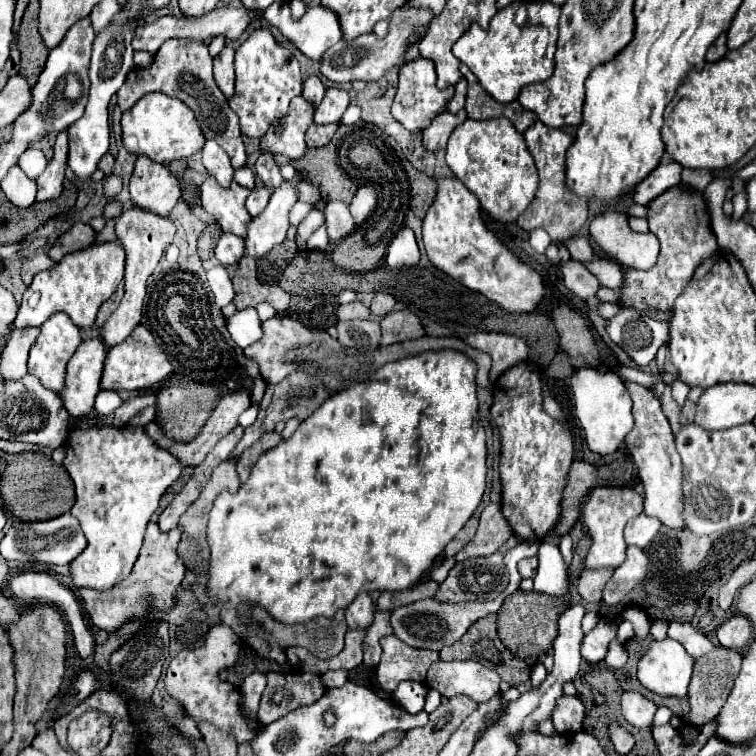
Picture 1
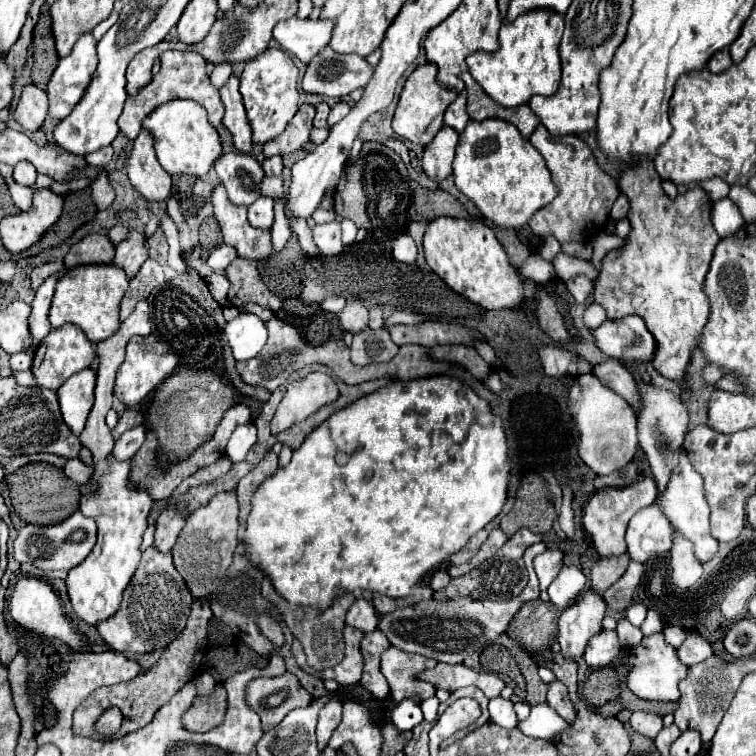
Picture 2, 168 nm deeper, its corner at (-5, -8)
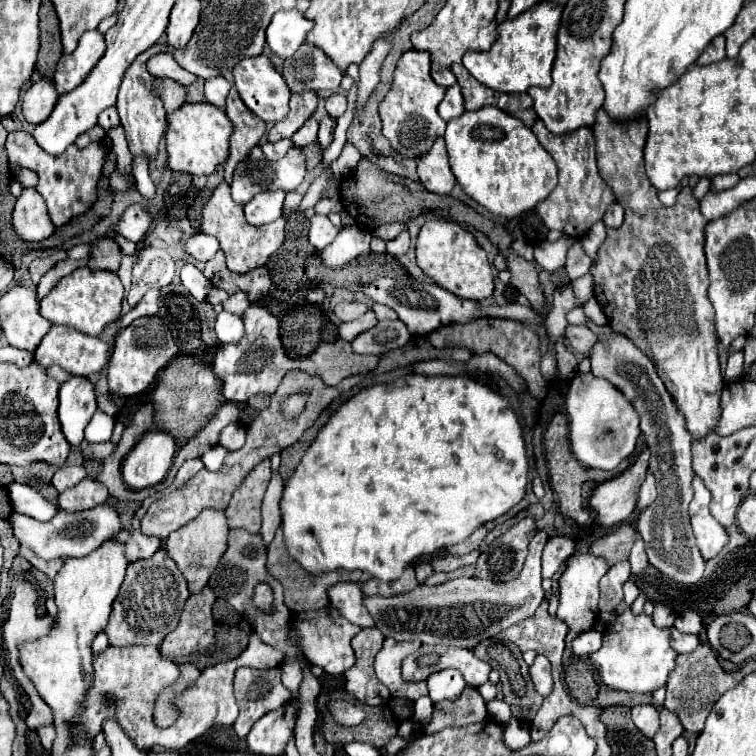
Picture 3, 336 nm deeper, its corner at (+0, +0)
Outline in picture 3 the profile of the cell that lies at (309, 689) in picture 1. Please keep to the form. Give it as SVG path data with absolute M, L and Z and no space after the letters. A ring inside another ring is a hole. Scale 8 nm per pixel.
M239 668L235 674L235 698L239 704L239 716L233 728L239 738L245 738L263 714L287 704L291 694L281 682L279 668Z

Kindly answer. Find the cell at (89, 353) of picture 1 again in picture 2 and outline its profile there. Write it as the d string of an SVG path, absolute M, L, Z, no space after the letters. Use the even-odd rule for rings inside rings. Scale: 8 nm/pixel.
M86 368L70 376L56 392L62 418L76 436L84 430L86 418L92 410L94 386L96 386L96 372L92 368Z

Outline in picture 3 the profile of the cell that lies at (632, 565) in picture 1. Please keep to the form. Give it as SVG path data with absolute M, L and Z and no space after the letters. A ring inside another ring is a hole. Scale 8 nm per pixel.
M617 562L609 568L609 572L601 578L599 590L599 612L613 612L623 602L623 584L631 578L631 570L627 562Z

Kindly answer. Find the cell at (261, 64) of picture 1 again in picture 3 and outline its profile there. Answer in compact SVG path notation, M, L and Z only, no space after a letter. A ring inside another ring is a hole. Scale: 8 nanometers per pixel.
M265 54L241 60L241 64L237 64L233 68L233 76L235 76L235 88L241 96L241 100L245 102L245 106L249 110L255 112L255 116L265 120L267 124L277 124L285 118L285 112L289 112L289 96L291 94L289 94L289 88L287 88L285 80L273 68L271 60Z

